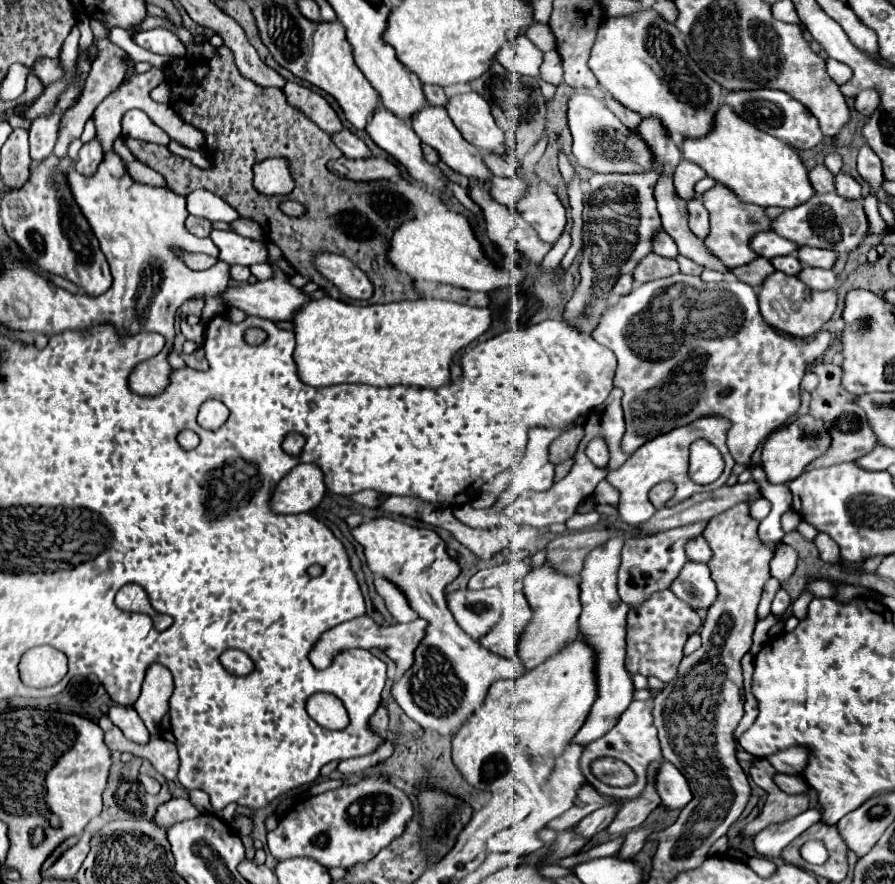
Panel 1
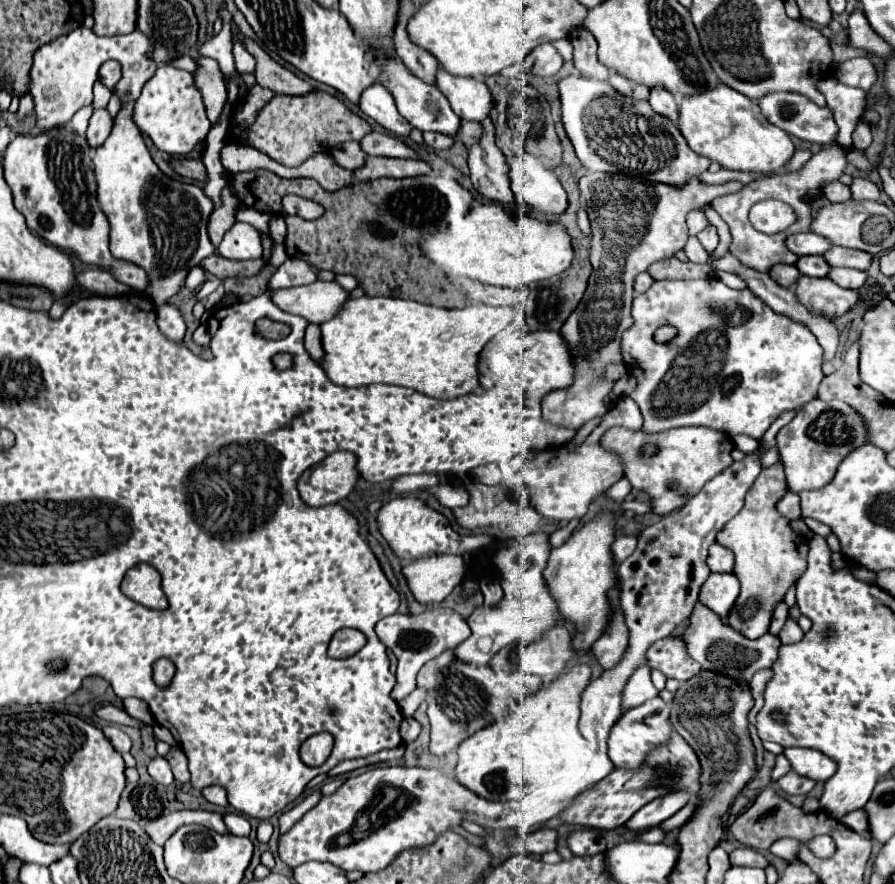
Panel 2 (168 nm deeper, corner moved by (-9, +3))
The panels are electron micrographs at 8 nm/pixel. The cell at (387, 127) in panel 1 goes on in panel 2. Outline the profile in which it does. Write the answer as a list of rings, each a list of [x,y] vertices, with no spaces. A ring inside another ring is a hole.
[[[375,82],[371,88],[367,88],[361,94],[359,108],[363,114],[373,118],[387,132],[393,132],[399,138],[407,138],[413,130],[411,124],[405,124],[405,120],[401,120],[401,114],[393,104],[393,96],[389,96],[389,90],[383,84]]]

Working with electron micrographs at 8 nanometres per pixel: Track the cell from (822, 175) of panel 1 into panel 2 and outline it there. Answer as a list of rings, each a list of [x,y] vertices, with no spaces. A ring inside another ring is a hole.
[[[839,180],[835,182],[825,182],[821,186],[821,194],[829,200],[829,202],[845,202],[851,198],[851,192],[849,192],[849,186],[841,184]]]

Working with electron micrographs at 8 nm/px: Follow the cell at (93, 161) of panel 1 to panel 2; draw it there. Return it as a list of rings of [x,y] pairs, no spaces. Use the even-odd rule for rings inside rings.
[[[95,110],[91,120],[89,120],[89,128],[87,128],[89,146],[99,148],[99,144],[105,144],[111,128],[113,128],[113,120],[111,120],[109,112],[107,110]]]

